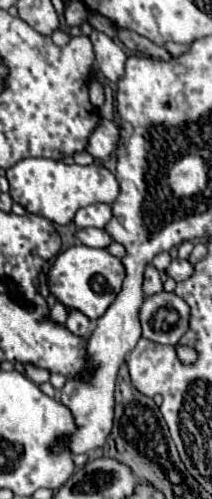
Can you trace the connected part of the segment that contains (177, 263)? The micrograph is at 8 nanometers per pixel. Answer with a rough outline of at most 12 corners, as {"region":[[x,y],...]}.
{"region":[[173,259],[167,275],[175,281],[189,279],[193,265],[187,259]]}

